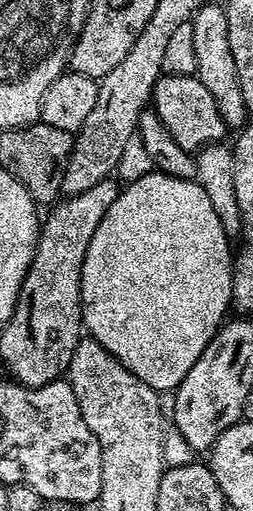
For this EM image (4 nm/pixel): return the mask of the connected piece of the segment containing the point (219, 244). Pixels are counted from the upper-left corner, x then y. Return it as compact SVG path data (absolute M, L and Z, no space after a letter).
M158 172L150 173L141 175L136 182L131 182L128 186L124 185L120 189L117 200L113 200L113 204L109 204L109 212L105 212L105 216L101 216L101 220L97 224L97 232L93 232L93 236L89 240L85 252L85 264L81 268L83 328L89 337L97 340L97 344L101 344L101 348L105 348L105 352L112 354L122 366L129 368L129 372L133 372L133 376L137 376L137 380L149 384L149 388L153 388L156 392L173 392L181 384L181 380L185 380L189 368L193 368L193 364L197 364L197 356L201 356L201 352L205 352L209 340L213 340L213 336L228 317L227 308L229 310L233 304L231 301L233 242L225 232L205 188L201 188L198 182Z

